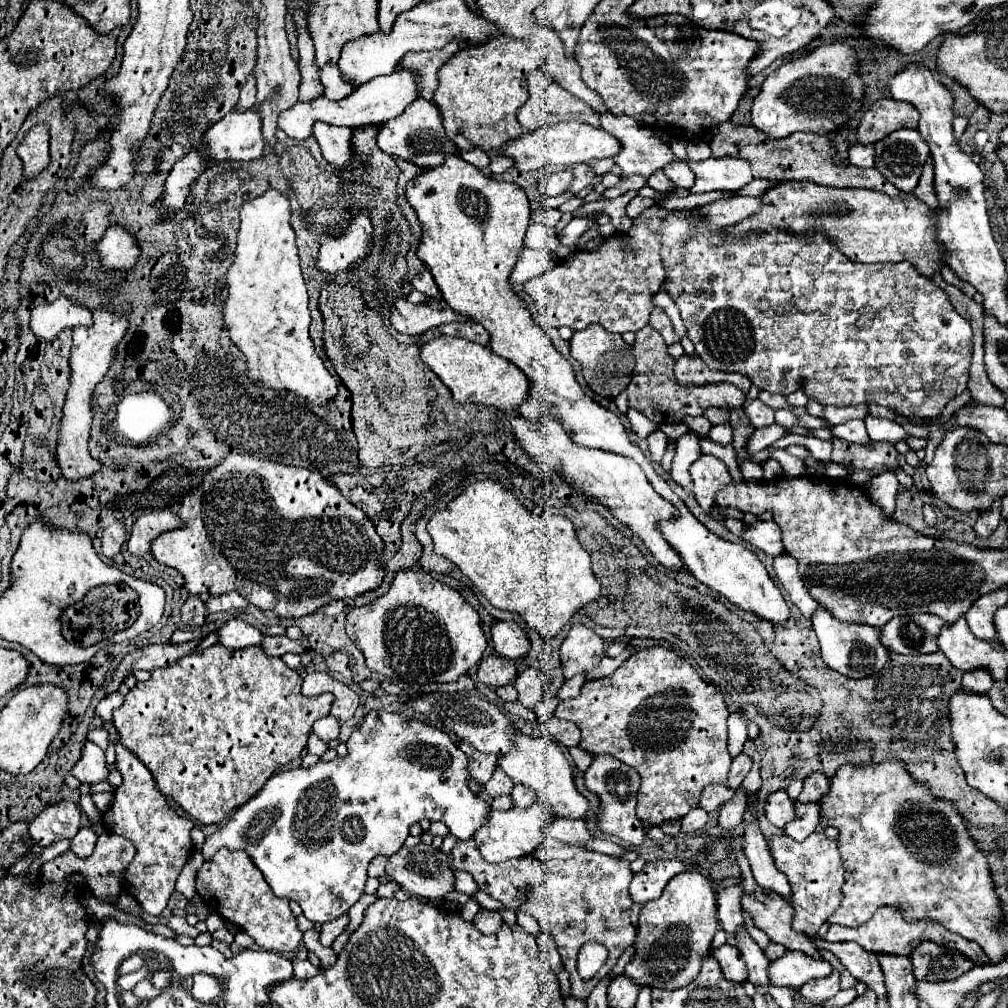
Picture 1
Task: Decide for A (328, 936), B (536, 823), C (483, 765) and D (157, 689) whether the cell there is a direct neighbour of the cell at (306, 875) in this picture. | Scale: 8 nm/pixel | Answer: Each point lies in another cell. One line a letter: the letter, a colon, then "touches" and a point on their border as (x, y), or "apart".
A: touches (334, 918)
B: touches (484, 824)
C: touches (469, 758)
D: touches (254, 796)

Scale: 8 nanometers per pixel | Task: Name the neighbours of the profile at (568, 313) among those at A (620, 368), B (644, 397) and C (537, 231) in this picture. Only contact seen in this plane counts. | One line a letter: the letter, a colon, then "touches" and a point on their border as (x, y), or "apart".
A: touches (601, 326)
B: touches (641, 327)
C: touches (569, 255)

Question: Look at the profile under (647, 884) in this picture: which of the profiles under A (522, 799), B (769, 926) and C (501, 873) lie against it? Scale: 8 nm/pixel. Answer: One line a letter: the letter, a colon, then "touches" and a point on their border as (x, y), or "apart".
A: apart
B: apart
C: touches (628, 889)

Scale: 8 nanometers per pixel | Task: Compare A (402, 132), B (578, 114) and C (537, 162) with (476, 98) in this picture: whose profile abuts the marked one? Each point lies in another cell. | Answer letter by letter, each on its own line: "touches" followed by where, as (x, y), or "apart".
A: touches (445, 127)
B: touches (527, 98)
C: touches (509, 155)

